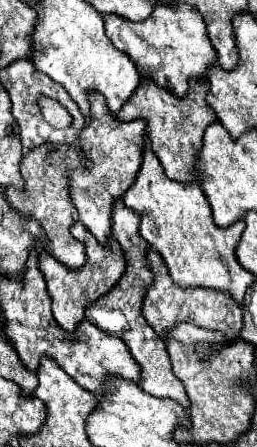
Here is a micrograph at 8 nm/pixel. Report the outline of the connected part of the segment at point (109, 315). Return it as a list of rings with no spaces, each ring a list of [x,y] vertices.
[[[121,200],[115,202],[115,206],[113,206],[113,238],[117,238],[117,242],[123,248],[127,270],[125,270],[121,282],[109,294],[99,298],[93,306],[85,308],[85,318],[91,324],[95,324],[99,330],[119,336],[127,344],[131,356],[141,366],[141,384],[139,386],[145,392],[159,396],[159,398],[173,398],[185,410],[189,410],[189,398],[185,394],[185,388],[183,388],[181,380],[177,380],[177,376],[171,372],[171,362],[169,362],[165,342],[153,332],[153,328],[149,326],[149,322],[145,322],[145,318],[141,314],[141,298],[145,298],[145,286],[149,286],[149,282],[153,282],[153,274],[149,274],[149,266],[145,266],[145,254],[149,252],[149,244],[139,234],[139,216],[133,214],[133,210],[129,210],[127,206],[123,206]]]

